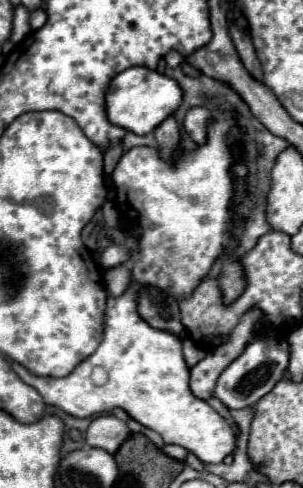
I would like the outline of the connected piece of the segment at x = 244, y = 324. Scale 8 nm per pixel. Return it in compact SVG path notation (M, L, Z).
M253 307L245 311L237 323L237 327L229 333L227 341L215 347L207 353L205 359L201 359L195 367L191 367L191 391L199 399L207 399L213 395L213 385L217 383L217 377L225 371L227 365L231 365L249 343L255 325L263 319L261 309Z

